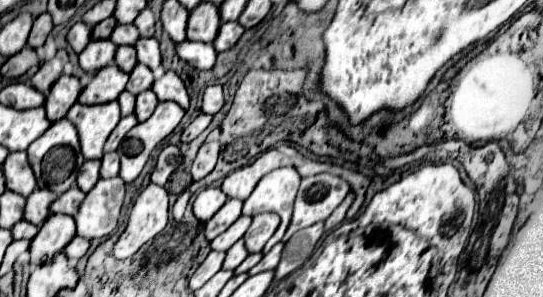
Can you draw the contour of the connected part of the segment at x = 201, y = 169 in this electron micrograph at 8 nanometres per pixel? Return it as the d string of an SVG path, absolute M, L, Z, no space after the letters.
M216 141L204 143L204 145L200 147L196 159L192 161L192 169L190 169L194 181L206 177L206 175L214 169L214 165L216 165L216 161L218 161L218 153L220 153L220 145L218 145Z

